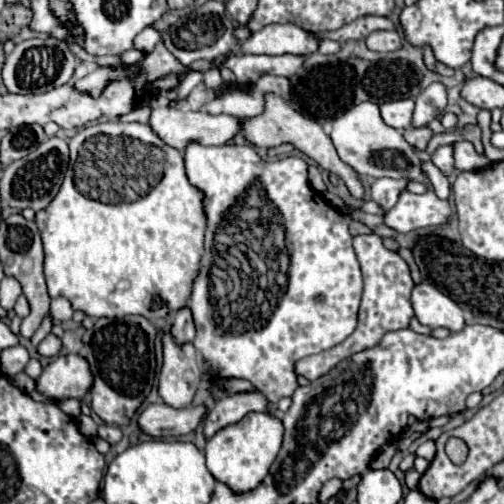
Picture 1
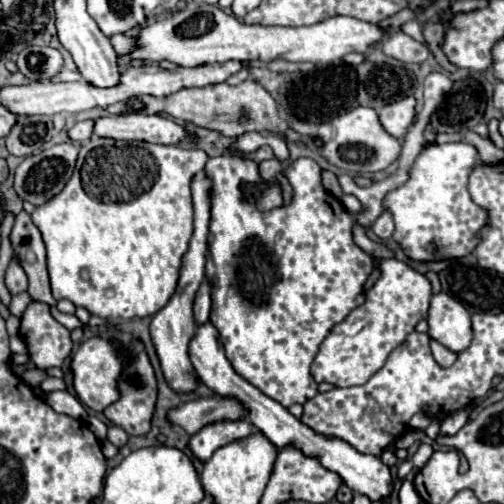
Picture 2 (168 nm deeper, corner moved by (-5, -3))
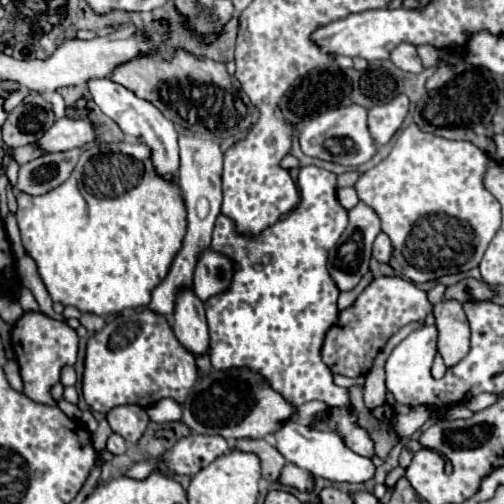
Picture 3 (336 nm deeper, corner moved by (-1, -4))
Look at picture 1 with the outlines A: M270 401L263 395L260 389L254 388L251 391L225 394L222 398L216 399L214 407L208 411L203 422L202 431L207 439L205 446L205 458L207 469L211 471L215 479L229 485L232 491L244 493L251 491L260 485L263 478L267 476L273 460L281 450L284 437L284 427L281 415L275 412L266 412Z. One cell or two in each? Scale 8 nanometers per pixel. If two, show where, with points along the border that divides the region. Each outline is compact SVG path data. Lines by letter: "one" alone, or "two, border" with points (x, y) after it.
A: two, border (265, 411), (248, 412), (237, 422), (219, 428), (207, 440)

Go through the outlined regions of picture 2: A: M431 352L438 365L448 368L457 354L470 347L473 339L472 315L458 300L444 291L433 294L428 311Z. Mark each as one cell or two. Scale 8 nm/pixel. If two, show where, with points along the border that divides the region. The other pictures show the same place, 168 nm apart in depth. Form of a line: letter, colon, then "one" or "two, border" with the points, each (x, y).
A: two, border (431, 339), (439, 341), (456, 354)

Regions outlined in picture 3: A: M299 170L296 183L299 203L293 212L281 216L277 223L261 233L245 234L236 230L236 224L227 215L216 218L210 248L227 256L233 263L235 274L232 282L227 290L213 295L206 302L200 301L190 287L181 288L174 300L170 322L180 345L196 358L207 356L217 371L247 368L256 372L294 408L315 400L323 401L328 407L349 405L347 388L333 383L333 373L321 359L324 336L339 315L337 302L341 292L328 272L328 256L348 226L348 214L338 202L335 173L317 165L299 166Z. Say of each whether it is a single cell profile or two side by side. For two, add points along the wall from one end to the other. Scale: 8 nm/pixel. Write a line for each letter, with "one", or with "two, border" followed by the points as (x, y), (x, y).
A: two, border (204, 302), (204, 314), (209, 333), (208, 356)

